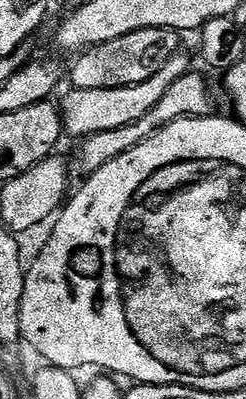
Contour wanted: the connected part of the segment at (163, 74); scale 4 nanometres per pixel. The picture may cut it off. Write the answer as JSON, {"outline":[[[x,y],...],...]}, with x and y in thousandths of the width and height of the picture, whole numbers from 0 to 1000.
{"outline":[[[736,128],[642,178],[642,188],[610,188],[593,208],[557,213],[500,213],[496,218],[447,218],[443,223],[297,223],[272,226],[260,253],[252,251],[252,291],[260,298],[260,331],[285,346],[337,348],[366,338],[398,338],[398,328],[463,328],[463,318],[512,318],[528,308],[561,308],[585,288],[626,268],[642,268],[642,253],[659,248],[691,218],[740,188],[772,180],[760,130]]]}

